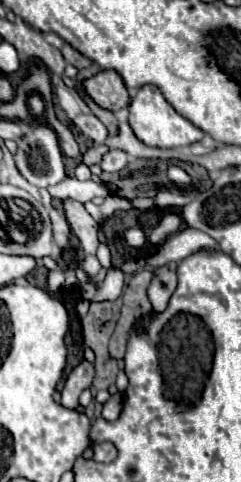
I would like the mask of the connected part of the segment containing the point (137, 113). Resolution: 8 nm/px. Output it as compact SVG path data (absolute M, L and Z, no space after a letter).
M142 86L138 94L132 98L130 106L130 126L136 134L138 140L142 140L146 146L152 148L180 148L180 146L190 146L198 140L204 138L204 132L196 128L192 122L182 118L162 96L162 92L156 86Z

